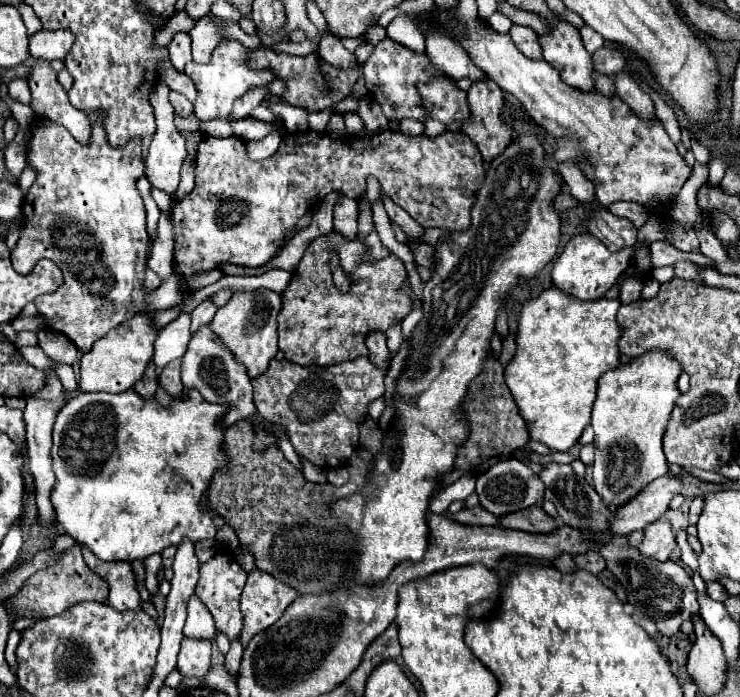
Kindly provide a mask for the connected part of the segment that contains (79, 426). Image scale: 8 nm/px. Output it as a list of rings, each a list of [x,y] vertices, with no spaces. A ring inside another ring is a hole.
[[[129,388],[129,392],[121,392],[121,394],[107,394],[107,392],[95,392],[95,394],[77,394],[73,400],[69,400],[61,412],[57,414],[57,422],[53,426],[53,470],[57,476],[57,484],[51,492],[51,502],[57,514],[57,524],[59,528],[73,536],[75,542],[85,544],[93,550],[95,556],[99,556],[101,560],[143,560],[155,552],[161,552],[167,546],[179,546],[183,542],[183,538],[189,538],[191,542],[199,542],[199,540],[207,540],[211,538],[211,514],[207,512],[207,508],[203,508],[203,500],[207,494],[207,488],[213,480],[213,476],[217,472],[221,472],[227,464],[229,464],[229,456],[223,450],[223,442],[225,442],[225,424],[223,424],[223,416],[229,412],[227,404],[211,404],[207,402],[197,390],[189,390],[187,396],[177,396],[169,402],[169,406],[161,406],[157,402],[157,398],[143,398],[139,396],[133,388]]]

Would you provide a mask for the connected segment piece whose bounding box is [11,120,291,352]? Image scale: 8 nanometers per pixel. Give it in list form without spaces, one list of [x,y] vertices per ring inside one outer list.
[[[49,120],[39,122],[33,126],[33,138],[27,148],[27,164],[37,170],[37,180],[23,202],[27,224],[21,228],[11,262],[19,274],[31,272],[41,258],[49,258],[61,268],[65,282],[53,294],[37,296],[35,300],[49,328],[63,332],[79,350],[89,352],[95,340],[127,318],[147,314],[153,328],[163,328],[179,314],[193,312],[221,288],[231,288],[233,292],[257,288],[285,292],[291,280],[291,272],[285,270],[269,270],[261,276],[223,276],[211,286],[191,290],[183,298],[183,304],[175,308],[149,310],[145,302],[149,290],[143,286],[149,234],[143,200],[135,188],[135,182],[145,176],[141,140],[129,144],[129,148],[113,148],[93,120],[91,126],[91,142],[89,146],[81,146],[63,126]]]

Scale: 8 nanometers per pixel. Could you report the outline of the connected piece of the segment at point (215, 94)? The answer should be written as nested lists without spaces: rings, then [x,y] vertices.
[[[223,40],[211,60],[207,64],[197,64],[197,62],[189,62],[185,66],[185,74],[195,82],[197,86],[197,92],[199,92],[199,98],[195,100],[195,116],[199,120],[215,120],[215,118],[221,118],[225,122],[235,122],[235,118],[231,116],[231,108],[233,108],[233,102],[239,100],[247,90],[251,88],[263,88],[263,86],[269,86],[273,80],[277,80],[277,74],[269,68],[265,70],[255,70],[249,66],[249,54],[251,50],[245,48],[241,42],[237,40]]]

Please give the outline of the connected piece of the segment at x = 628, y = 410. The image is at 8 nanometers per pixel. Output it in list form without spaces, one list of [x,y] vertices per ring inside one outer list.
[[[653,350],[601,376],[591,418],[595,430],[593,484],[609,508],[625,506],[647,484],[669,472],[661,438],[679,396],[677,378],[681,372],[677,360],[665,352]]]

